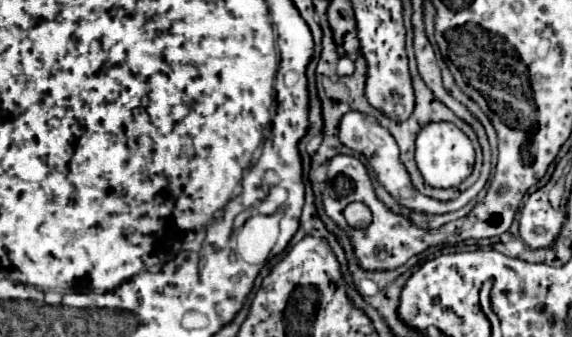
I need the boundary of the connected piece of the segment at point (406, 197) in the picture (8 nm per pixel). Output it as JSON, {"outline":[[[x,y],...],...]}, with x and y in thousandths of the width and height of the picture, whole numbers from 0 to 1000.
{"outline":[[[612,329],[612,335],[605,335],[605,341],[598,347],[598,359],[594,359],[594,418],[598,418],[605,436],[633,454],[633,460],[643,472],[643,484],[650,490],[661,537],[682,567],[682,579],[692,585],[703,608],[710,608],[710,614],[717,614],[717,620],[724,620],[724,626],[752,632],[752,638],[769,638],[769,632],[797,626],[797,620],[811,614],[818,596],[825,596],[829,585],[846,561],[846,543],[829,543],[822,561],[815,561],[811,573],[804,573],[797,591],[787,591],[787,596],[766,596],[766,591],[755,591],[755,585],[738,579],[734,567],[724,561],[724,549],[720,549],[720,537],[717,537],[717,519],[713,519],[710,496],[706,496],[703,478],[699,478],[699,436],[696,436],[692,412],[689,412],[689,407],[682,401],[682,389],[671,383],[668,371],[661,371],[661,365],[654,365],[654,359],[643,359],[640,341],[629,335],[629,329]]]}

